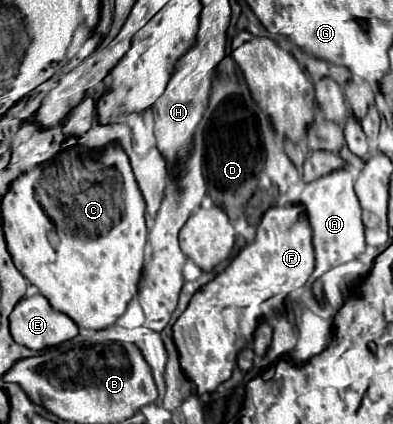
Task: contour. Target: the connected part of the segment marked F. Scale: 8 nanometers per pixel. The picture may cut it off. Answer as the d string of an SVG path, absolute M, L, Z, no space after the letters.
M301 203L269 207L257 225L253 243L243 247L223 273L219 273L213 281L203 285L193 295L189 307L173 325L173 339L183 359L183 371L187 371L187 377L195 383L195 389L199 395L215 391L217 385L221 385L223 381L231 377L237 353L251 343L259 317L265 317L269 311L281 311L283 299L297 287L303 287L307 279L311 277L313 269L315 269L313 239L311 239L311 225L309 225L305 207Z

